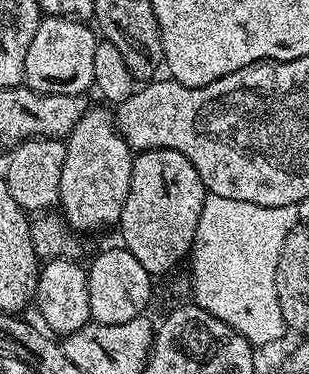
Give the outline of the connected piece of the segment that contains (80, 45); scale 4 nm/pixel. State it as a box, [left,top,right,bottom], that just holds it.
[24,16,98,95]

